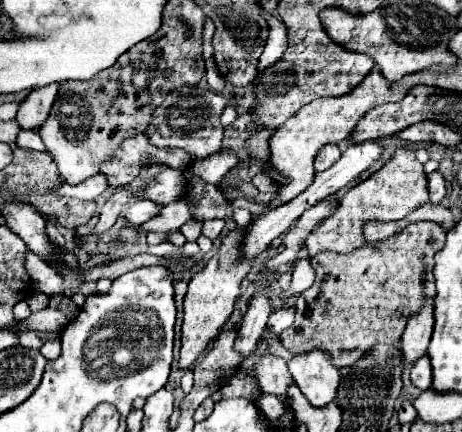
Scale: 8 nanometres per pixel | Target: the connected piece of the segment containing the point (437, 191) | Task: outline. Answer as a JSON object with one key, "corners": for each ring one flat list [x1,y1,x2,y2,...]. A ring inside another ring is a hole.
{"corners":[[438,170,432,172,432,174,428,174,428,190,430,190,430,200,432,200,434,204,442,202,444,194,446,194,446,182,444,182,444,178,440,176]]}

